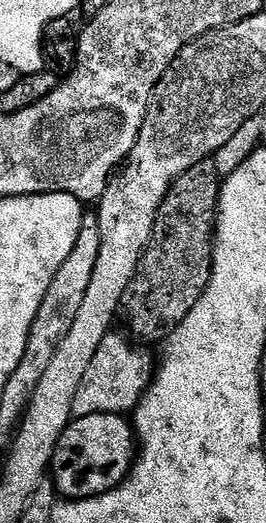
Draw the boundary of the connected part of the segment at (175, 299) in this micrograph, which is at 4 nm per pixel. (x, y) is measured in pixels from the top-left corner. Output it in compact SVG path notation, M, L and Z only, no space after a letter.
M210 159L191 167L169 186L155 215L149 245L121 300L123 317L125 313L129 320L128 332L138 342L164 342L191 315L195 303L204 295L213 270L213 239L222 180L215 161Z

